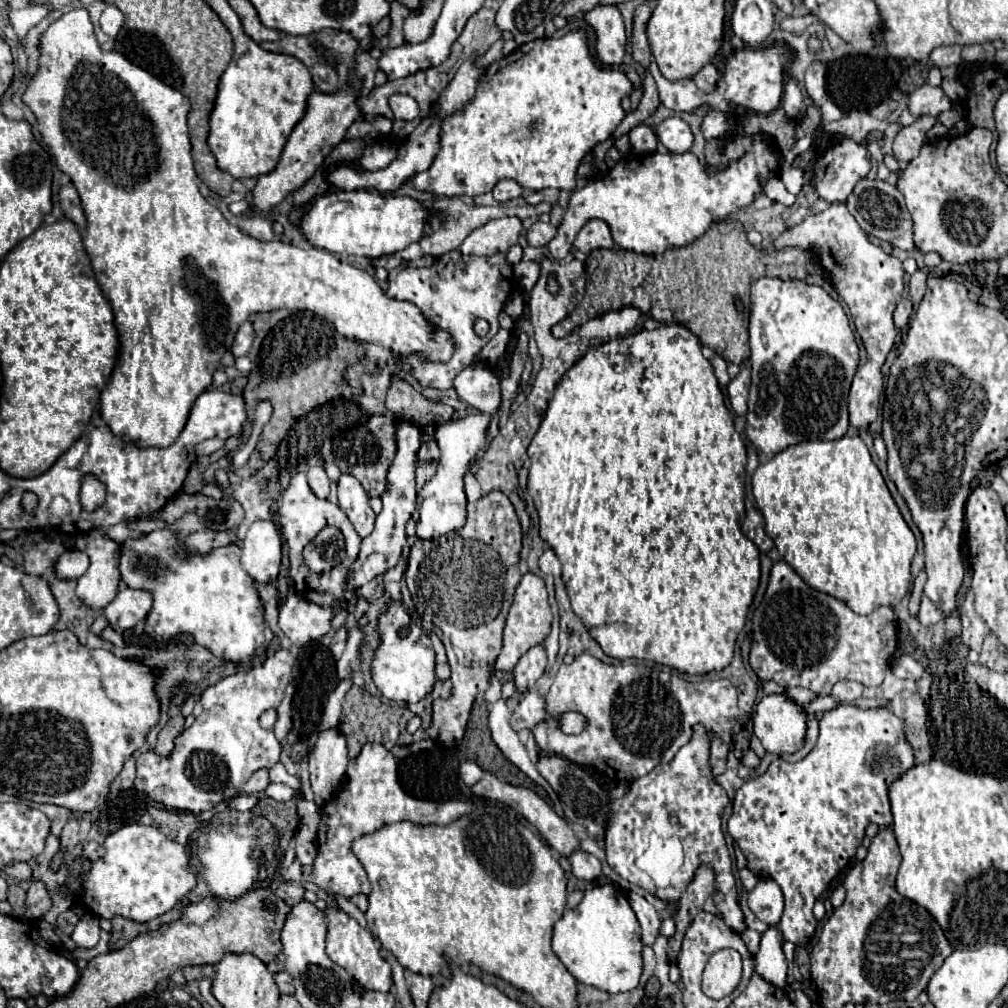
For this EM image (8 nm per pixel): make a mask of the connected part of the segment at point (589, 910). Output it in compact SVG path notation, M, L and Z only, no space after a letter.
M615 885L587 889L575 909L567 909L555 923L553 951L577 983L593 985L607 993L631 991L643 973L641 925L627 897Z

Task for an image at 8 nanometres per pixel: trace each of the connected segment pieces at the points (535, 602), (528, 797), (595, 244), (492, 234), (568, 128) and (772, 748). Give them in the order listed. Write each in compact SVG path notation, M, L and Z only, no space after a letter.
M525 573L517 591L515 591L515 599L513 605L509 609L509 617L505 623L505 635L503 635L503 651L495 661L495 669L501 671L511 671L517 661L521 659L521 655L527 653L529 647L533 647L535 643L543 643L545 637L549 635L551 629L551 609L547 603L547 587L545 581L533 573Z
M485 773L485 775L471 787L471 791L473 791L473 795L477 795L477 797L495 799L495 801L499 801L499 803L503 803L503 805L513 807L519 815L523 815L531 825L535 825L535 827L539 829L539 833L549 841L549 845L551 845L559 855L565 855L565 857L567 857L567 855L571 855L571 851L577 851L577 849L579 849L579 841L577 841L573 829L571 829L537 793L533 793L531 789L513 787L513 785L509 785L509 783L499 781L493 773Z
M591 219L581 227L573 245L575 245L575 249L579 249L583 253L591 253L593 249L613 249L615 241L613 241L609 225L605 221Z
M501 217L475 229L463 243L463 255L497 255L507 253L521 233L521 221L517 217Z
M587 29L569 31L559 39L541 37L523 43L511 55L491 63L481 75L475 97L463 109L443 119L439 151L427 171L419 171L411 177L411 185L419 191L447 197L477 197L489 193L499 179L515 179L527 191L541 191L547 187L573 191L579 163L623 121L625 111L621 99L631 91L633 83L623 71L595 63L589 51Z
M771 693L761 699L761 703L755 709L753 717L753 731L767 749L767 753L783 755L783 753L795 753L805 745L807 735L807 713L801 705L791 701L785 693Z

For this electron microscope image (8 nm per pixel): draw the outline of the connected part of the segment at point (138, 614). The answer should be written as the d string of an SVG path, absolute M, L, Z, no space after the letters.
M121 587L115 601L111 601L103 609L103 615L107 617L111 629L125 631L143 621L147 617L147 611L151 611L151 595L147 591Z

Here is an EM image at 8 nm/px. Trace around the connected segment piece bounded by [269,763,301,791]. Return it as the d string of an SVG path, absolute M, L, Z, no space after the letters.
M277 763L277 765L273 765L273 767L269 769L269 779L271 779L271 783L287 783L287 785L293 787L295 791L301 789L301 781L299 781L297 777L289 775L289 773L285 771L283 763Z

